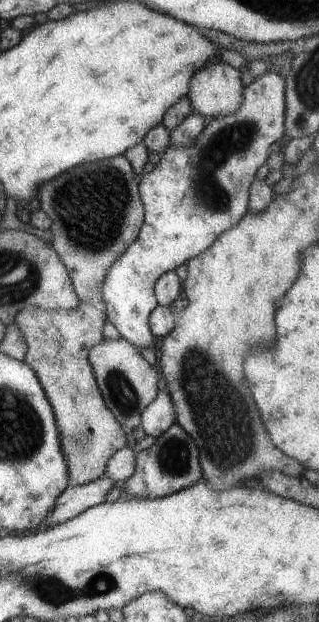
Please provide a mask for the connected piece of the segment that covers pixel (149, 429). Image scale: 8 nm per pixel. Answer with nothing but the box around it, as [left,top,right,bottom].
[141,390,176,438]

